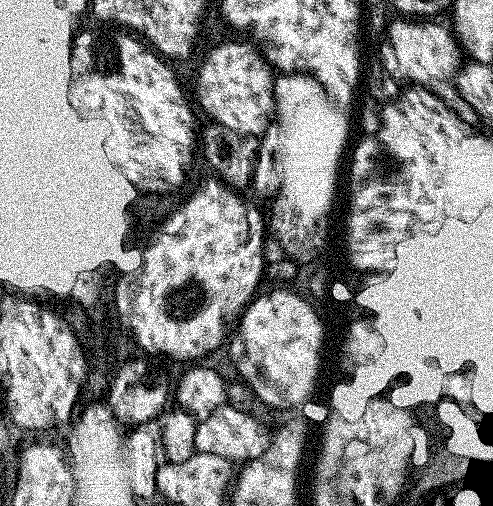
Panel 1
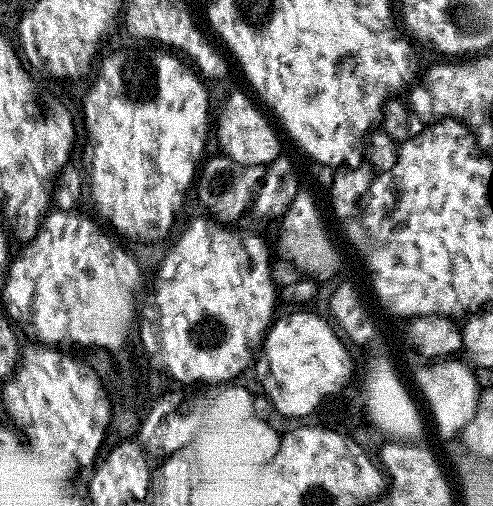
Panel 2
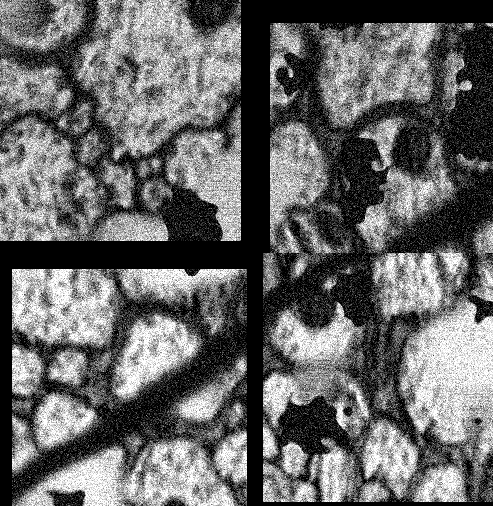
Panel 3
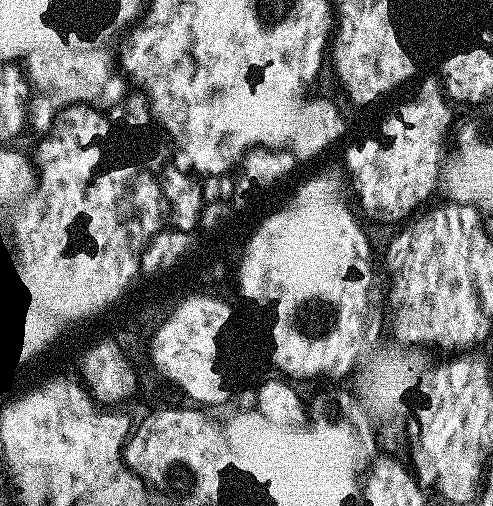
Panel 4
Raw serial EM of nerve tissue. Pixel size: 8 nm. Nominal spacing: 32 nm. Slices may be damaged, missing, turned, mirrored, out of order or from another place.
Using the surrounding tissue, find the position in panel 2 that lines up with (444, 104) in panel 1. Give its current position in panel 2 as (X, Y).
(467, 130)

